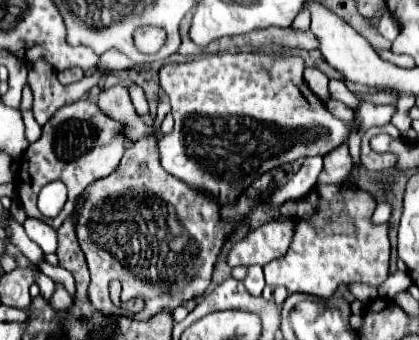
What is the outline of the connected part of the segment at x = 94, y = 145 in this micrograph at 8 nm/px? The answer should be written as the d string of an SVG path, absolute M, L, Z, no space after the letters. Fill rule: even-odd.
M82 97L70 105L60 107L52 119L44 125L42 137L38 143L32 143L24 159L28 163L20 163L20 179L18 179L18 201L22 203L28 217L46 221L52 229L58 229L74 211L78 195L96 179L108 177L118 165L126 151L126 137L122 135L122 123L106 117L102 109L98 109L92 97ZM50 181L62 181L68 187L68 201L58 217L48 219L36 207L36 197L40 189Z

